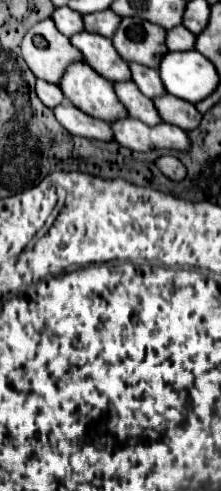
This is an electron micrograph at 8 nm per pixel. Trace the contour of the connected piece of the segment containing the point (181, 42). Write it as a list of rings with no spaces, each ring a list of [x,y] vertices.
[[[175,26],[171,30],[167,30],[167,50],[191,50],[195,42],[195,34],[187,32],[185,26]]]

